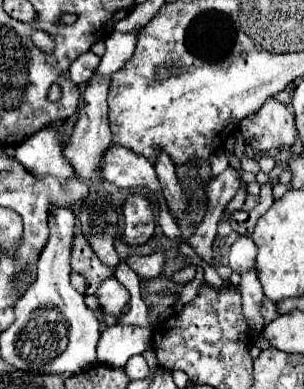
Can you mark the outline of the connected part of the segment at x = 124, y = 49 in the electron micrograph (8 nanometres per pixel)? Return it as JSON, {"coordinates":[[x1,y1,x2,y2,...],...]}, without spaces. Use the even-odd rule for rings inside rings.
{"coordinates":[[115,31,113,35,109,35,105,39,107,51,101,57,101,63,99,63,95,73,99,77,109,77,117,69,121,69,125,65,125,61,133,55,135,41,137,41,137,33,117,33]]}

